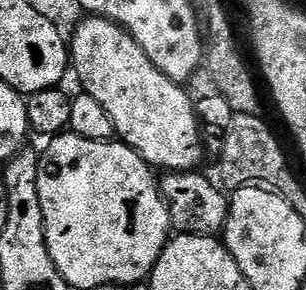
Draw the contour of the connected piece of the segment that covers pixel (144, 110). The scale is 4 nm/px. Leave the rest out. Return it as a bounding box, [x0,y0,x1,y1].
[69,16,201,173]

